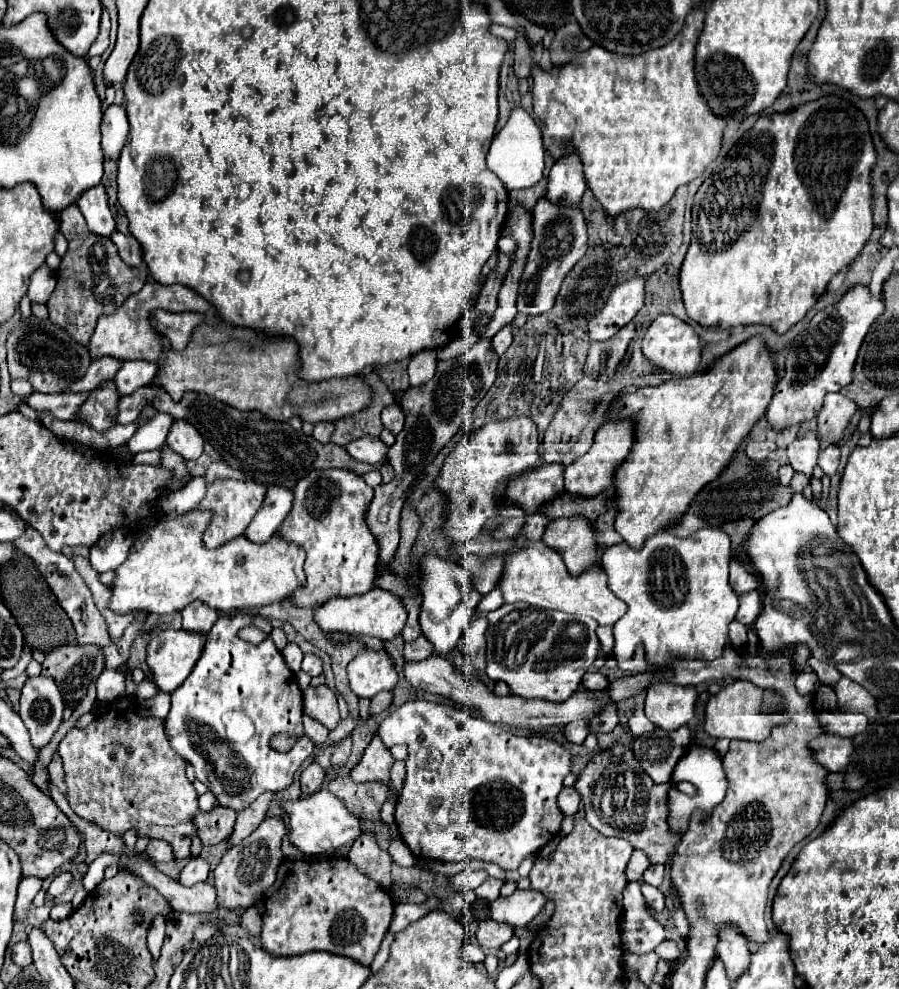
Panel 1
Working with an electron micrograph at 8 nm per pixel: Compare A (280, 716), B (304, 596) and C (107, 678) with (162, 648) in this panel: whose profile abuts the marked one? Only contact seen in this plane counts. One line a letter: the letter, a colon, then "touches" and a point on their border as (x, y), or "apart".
A: touches (194, 664)
B: apart
C: apart

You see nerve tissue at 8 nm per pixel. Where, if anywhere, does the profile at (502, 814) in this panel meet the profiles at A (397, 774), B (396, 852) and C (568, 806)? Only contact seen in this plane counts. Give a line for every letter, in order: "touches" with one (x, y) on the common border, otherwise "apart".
A: touches (404, 779)
B: touches (407, 847)
C: touches (556, 803)

